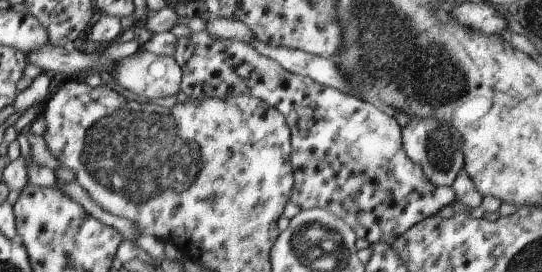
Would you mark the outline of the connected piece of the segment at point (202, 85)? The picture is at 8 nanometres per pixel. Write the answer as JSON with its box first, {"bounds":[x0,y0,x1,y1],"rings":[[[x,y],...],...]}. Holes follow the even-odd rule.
{"bounds":[171,32,455,245],"rings":[[[191,32],[190,36],[177,38],[175,42],[175,50],[171,57],[180,66],[181,84],[180,91],[191,100],[202,100],[204,98],[215,97],[236,97],[237,95],[247,93],[250,97],[257,99],[265,106],[273,107],[279,114],[282,114],[284,121],[289,129],[289,142],[291,152],[289,155],[289,162],[292,172],[292,189],[289,195],[289,201],[298,206],[299,209],[312,209],[319,207],[334,214],[335,217],[340,218],[353,232],[356,239],[364,238],[370,245],[377,243],[385,243],[392,245],[394,240],[401,236],[408,228],[421,222],[429,215],[434,215],[443,206],[449,205],[455,200],[454,194],[450,187],[434,187],[419,170],[416,164],[413,164],[404,153],[401,142],[401,128],[398,127],[394,118],[388,111],[378,110],[376,104],[368,101],[360,101],[358,97],[348,93],[342,93],[331,87],[320,85],[313,82],[310,78],[302,77],[301,75],[294,75],[281,68],[276,62],[257,54],[248,43],[244,43],[235,39],[218,39],[213,38],[208,32]],[[300,118],[312,118],[314,124],[308,130],[298,130],[296,123]]]}

